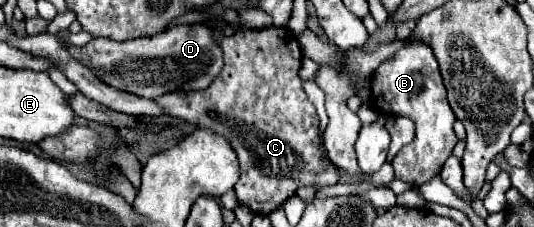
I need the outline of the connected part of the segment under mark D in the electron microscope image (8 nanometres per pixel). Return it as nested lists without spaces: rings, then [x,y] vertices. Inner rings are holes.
[[[201,23],[179,25],[179,27],[167,29],[163,33],[157,33],[153,37],[137,37],[137,39],[129,39],[129,41],[113,41],[113,39],[97,37],[91,43],[87,43],[83,49],[67,49],[67,51],[81,63],[89,61],[93,65],[99,65],[103,69],[103,75],[97,73],[97,77],[101,81],[105,81],[107,85],[111,85],[115,89],[121,89],[121,91],[141,95],[141,97],[147,97],[147,99],[155,99],[155,97],[159,97],[167,91],[205,89],[223,67],[221,49],[217,49],[217,45],[213,43],[211,29],[207,25],[201,25]]]

